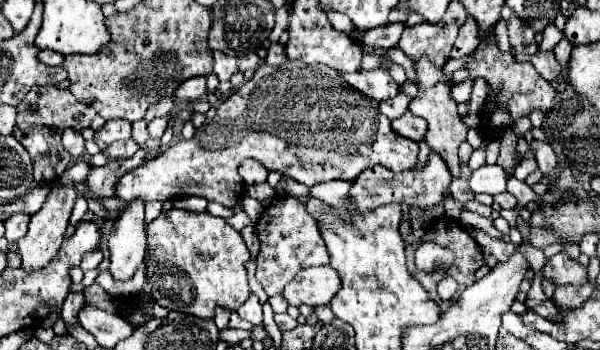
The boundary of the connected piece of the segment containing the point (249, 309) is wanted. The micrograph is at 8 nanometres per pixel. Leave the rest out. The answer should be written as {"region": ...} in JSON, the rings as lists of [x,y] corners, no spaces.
{"region":[[[252,293],[250,299],[238,309],[238,315],[242,319],[246,319],[248,323],[252,323],[254,327],[262,327],[266,331],[266,325],[264,325],[264,319],[262,319],[262,305],[258,301],[258,297]]]}

